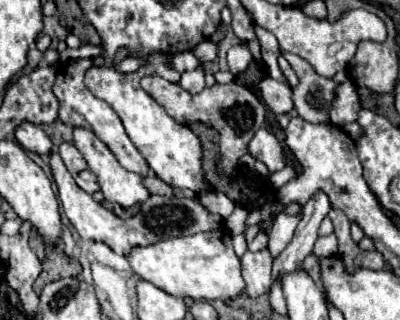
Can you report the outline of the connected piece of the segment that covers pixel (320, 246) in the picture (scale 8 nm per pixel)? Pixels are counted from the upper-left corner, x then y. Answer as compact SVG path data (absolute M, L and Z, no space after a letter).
M334 235L318 237L318 241L314 243L314 255L316 257L334 257L336 251L338 251L338 241Z

